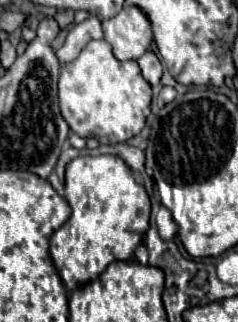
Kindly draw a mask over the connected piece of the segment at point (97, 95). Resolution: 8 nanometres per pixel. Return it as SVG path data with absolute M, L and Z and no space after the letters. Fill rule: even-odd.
M100 39L90 41L74 61L64 63L60 69L58 99L60 113L76 135L84 139L96 137L102 145L110 145L128 141L142 131L150 115L152 89L136 61L118 61L112 55L112 47Z

